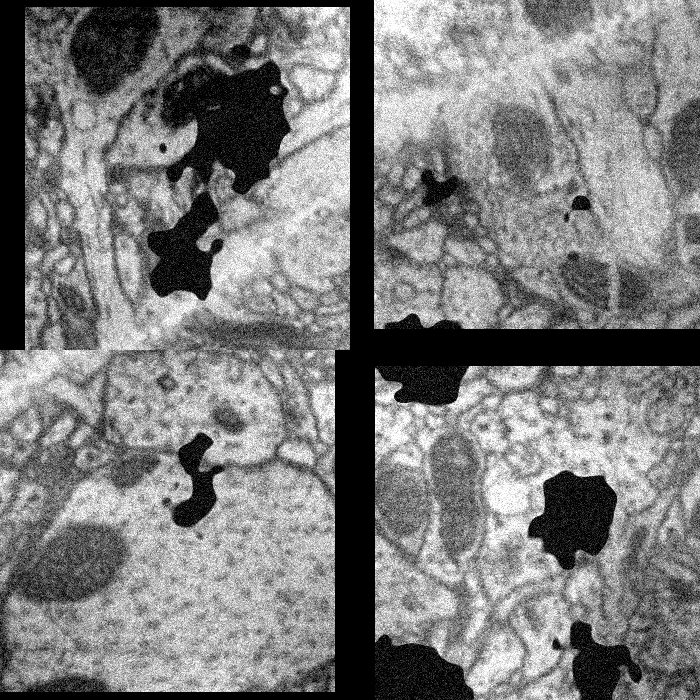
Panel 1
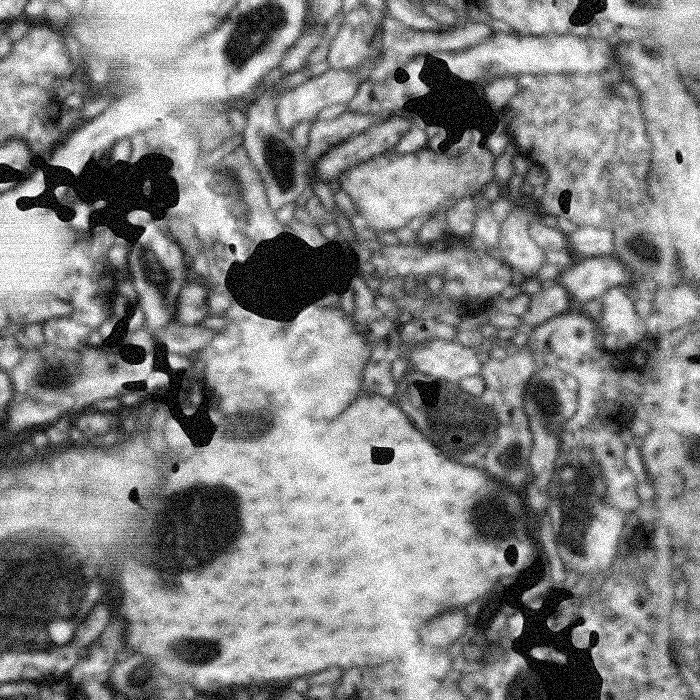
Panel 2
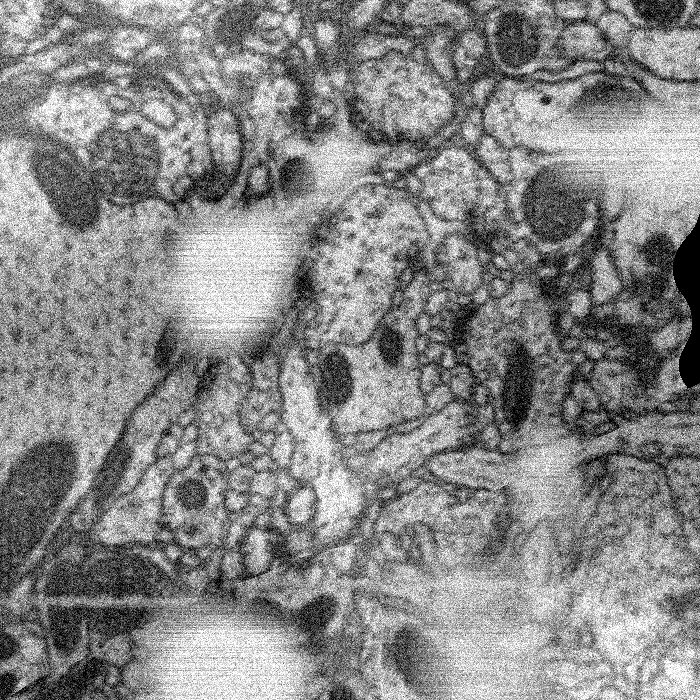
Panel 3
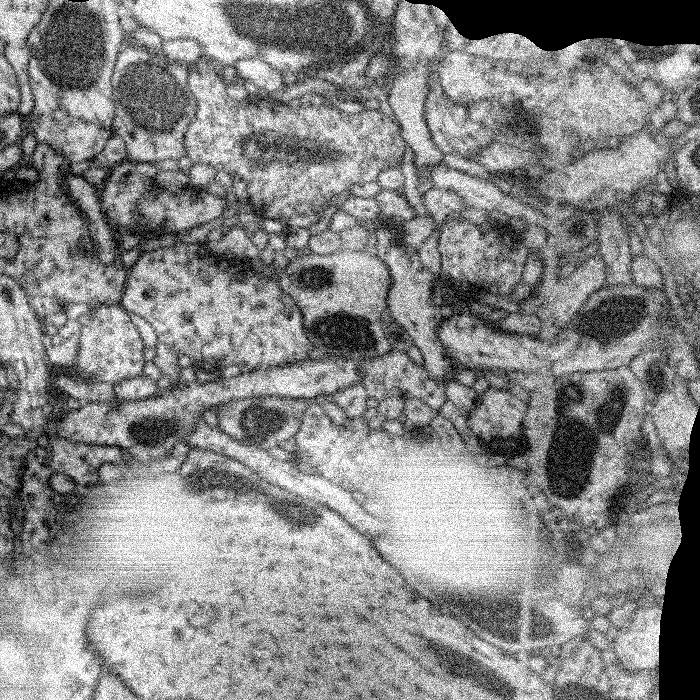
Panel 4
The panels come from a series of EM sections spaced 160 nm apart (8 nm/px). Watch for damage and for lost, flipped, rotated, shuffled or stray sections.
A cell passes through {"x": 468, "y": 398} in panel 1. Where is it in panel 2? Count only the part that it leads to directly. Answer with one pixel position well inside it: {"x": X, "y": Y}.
{"x": 556, "y": 301}

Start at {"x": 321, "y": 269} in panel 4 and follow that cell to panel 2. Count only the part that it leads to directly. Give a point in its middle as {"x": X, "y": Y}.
{"x": 390, "y": 189}

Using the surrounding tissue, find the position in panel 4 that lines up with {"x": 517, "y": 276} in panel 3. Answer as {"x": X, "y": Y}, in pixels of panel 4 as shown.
{"x": 231, "y": 150}

